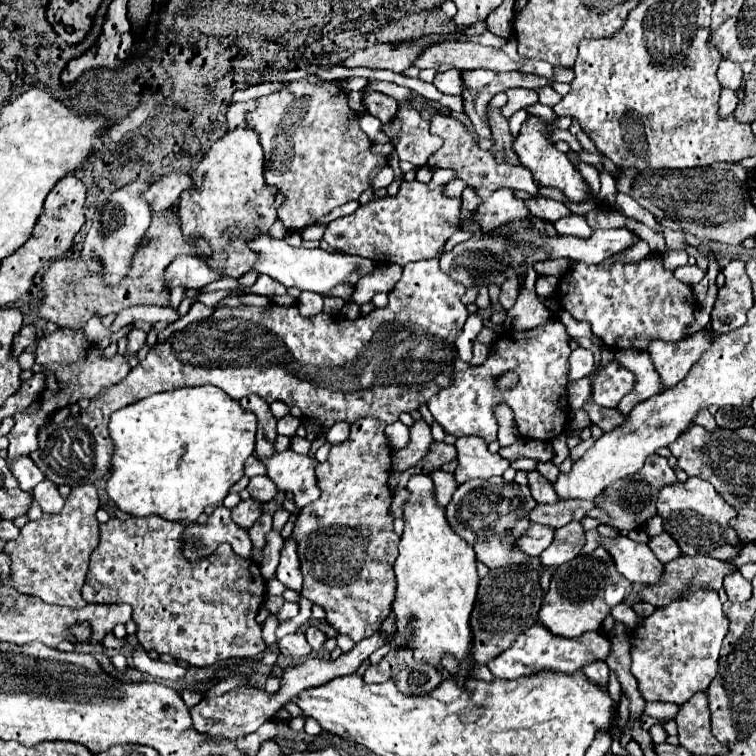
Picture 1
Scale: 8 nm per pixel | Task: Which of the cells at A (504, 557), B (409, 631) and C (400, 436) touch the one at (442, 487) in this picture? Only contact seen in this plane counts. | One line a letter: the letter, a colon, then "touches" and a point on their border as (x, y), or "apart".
A: touches (452, 495)
B: touches (435, 492)
C: apart

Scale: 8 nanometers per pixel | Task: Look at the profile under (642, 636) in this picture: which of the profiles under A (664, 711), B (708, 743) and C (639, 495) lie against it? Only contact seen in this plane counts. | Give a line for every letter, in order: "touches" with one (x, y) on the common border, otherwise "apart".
A: touches (664, 701)
B: touches (692, 696)
C: apart

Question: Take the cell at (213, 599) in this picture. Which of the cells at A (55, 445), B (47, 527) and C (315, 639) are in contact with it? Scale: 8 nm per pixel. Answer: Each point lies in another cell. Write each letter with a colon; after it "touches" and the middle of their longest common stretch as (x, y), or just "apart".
A: apart
B: touches (89, 564)
C: apart

